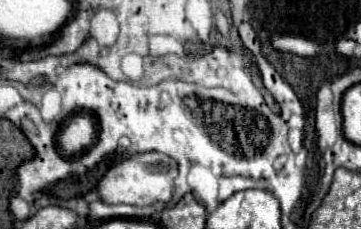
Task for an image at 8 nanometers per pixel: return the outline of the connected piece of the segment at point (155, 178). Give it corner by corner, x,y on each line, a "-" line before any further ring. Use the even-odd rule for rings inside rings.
137,153
117,165
113,165
95,185
99,199
103,203
127,203
135,207
145,207
157,201
167,203
173,195
173,181
177,177
177,163
161,153

